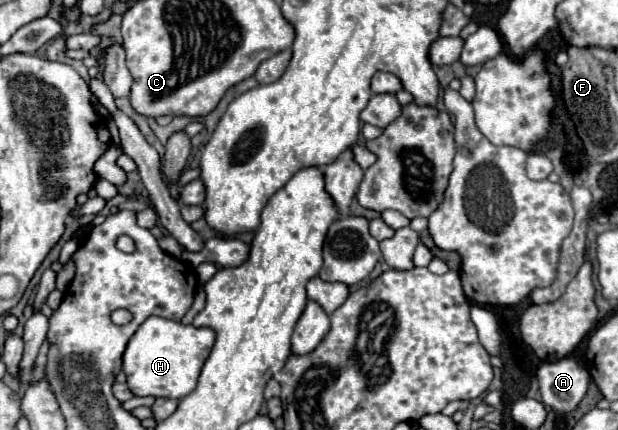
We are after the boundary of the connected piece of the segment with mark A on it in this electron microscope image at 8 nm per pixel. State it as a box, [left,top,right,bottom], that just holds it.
[536,358,590,412]

